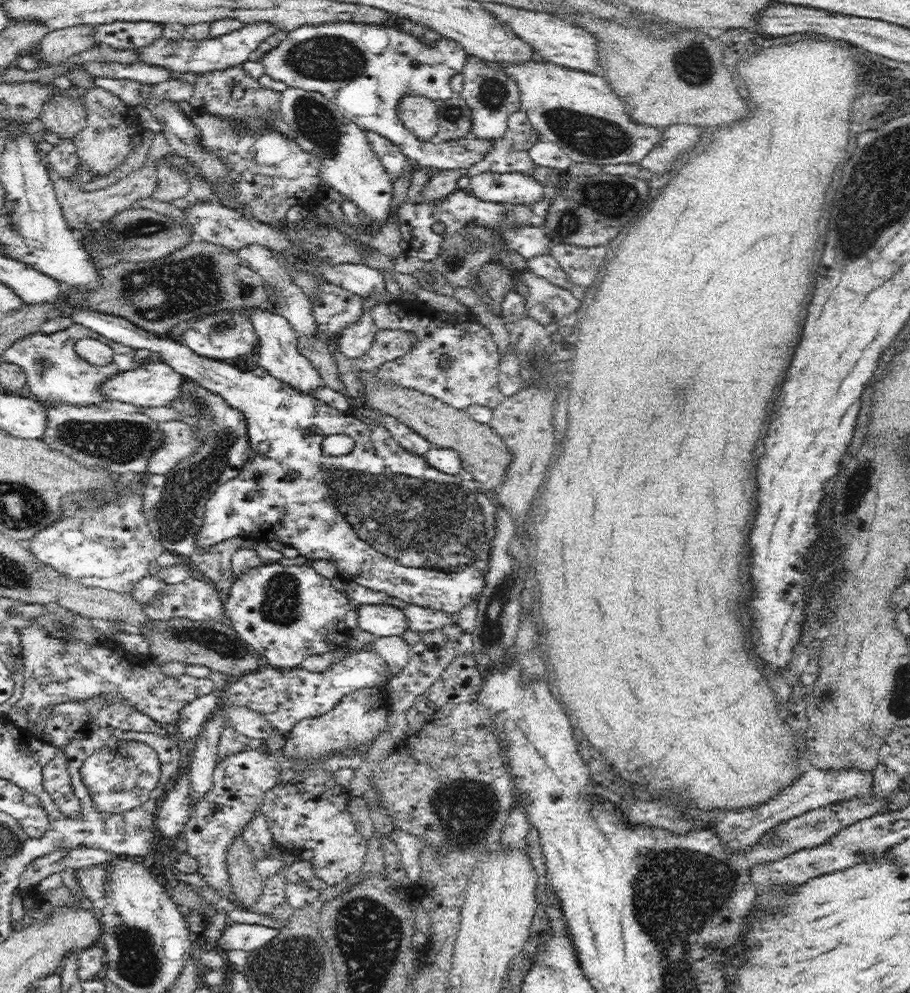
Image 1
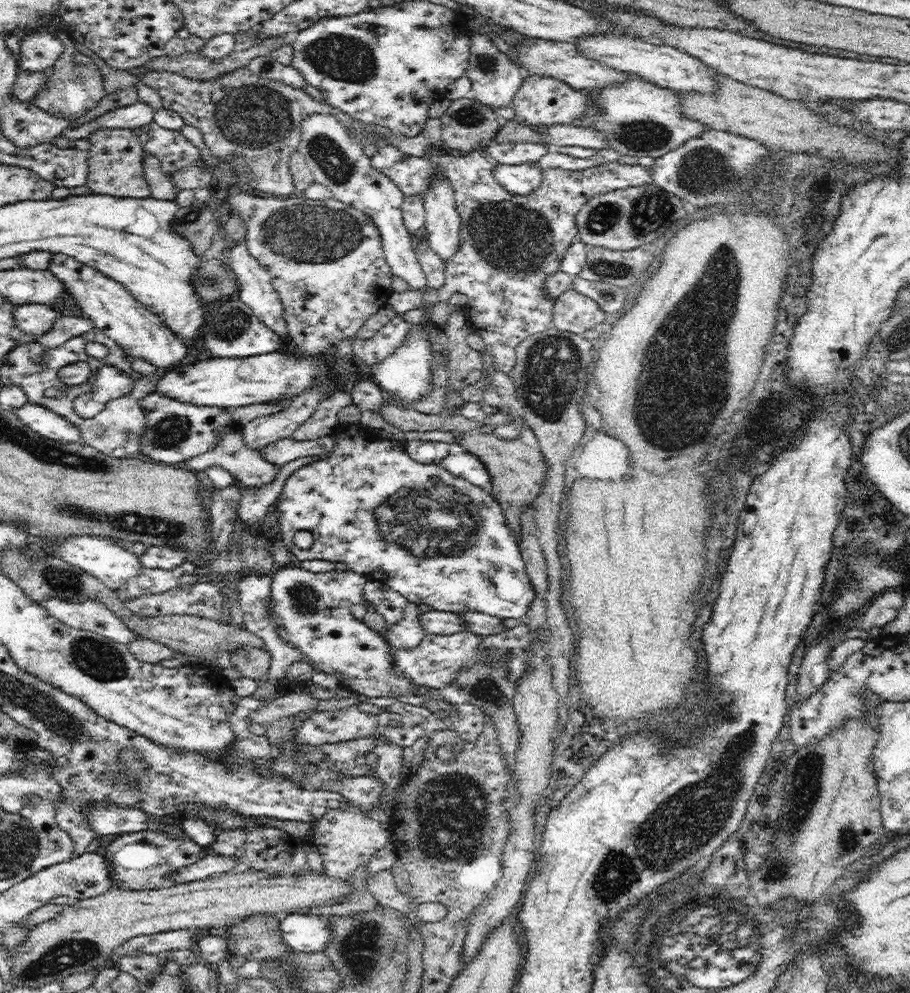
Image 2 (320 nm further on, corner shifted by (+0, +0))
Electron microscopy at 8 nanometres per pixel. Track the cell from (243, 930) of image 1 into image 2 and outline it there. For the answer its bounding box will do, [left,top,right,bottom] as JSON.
[279,913,330,951]

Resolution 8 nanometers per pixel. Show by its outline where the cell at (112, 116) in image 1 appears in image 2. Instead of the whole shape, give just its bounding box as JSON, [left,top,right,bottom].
[85,127,150,198]

